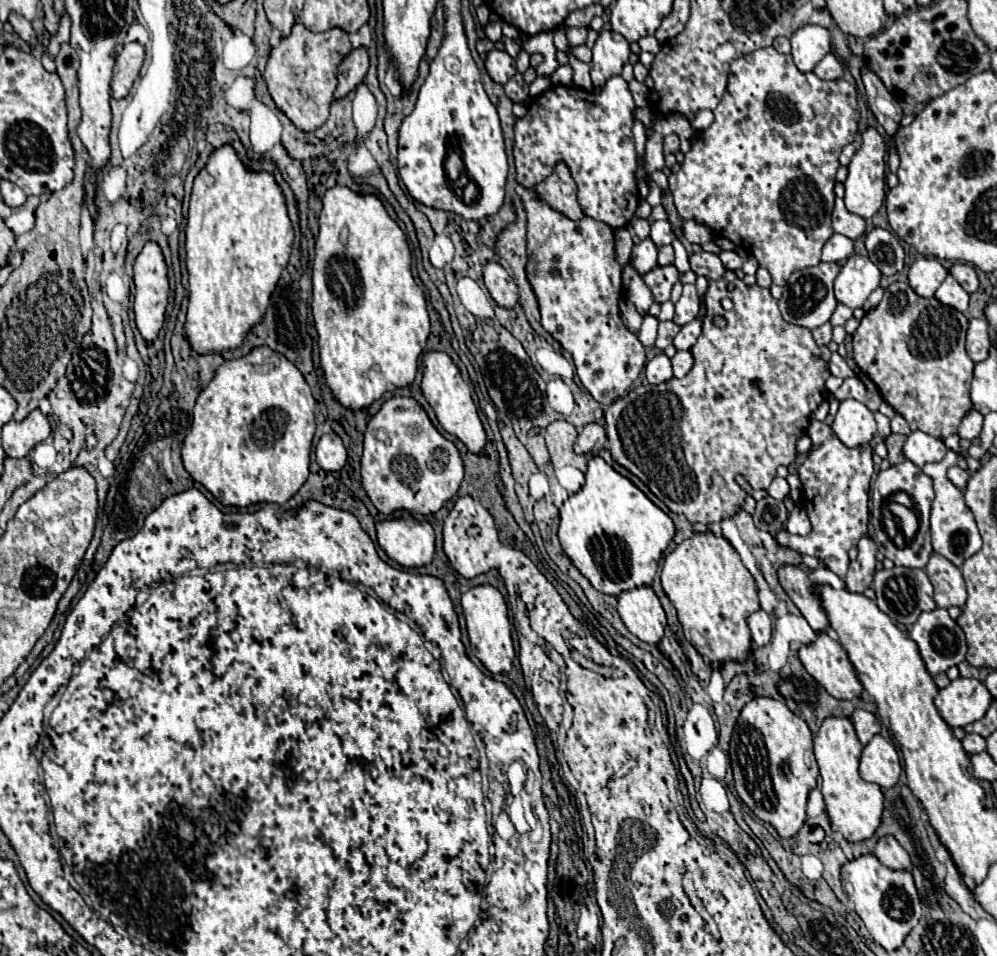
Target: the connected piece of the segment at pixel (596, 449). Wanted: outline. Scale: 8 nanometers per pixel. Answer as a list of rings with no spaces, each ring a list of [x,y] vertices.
[[[587,424],[583,432],[577,436],[573,448],[577,454],[599,454],[605,448],[605,442],[605,428],[599,424]]]

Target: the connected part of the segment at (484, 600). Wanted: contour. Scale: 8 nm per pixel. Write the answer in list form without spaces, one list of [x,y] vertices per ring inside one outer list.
[[[475,586],[461,596],[465,620],[467,620],[467,634],[471,644],[477,650],[477,658],[481,664],[493,674],[509,674],[515,658],[513,640],[511,640],[511,624],[507,614],[507,604],[501,592],[493,586]]]

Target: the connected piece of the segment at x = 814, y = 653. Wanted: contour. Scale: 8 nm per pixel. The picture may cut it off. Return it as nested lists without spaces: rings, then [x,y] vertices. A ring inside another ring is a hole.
[[[819,634],[817,642],[801,646],[799,658],[805,670],[835,698],[861,698],[863,684],[845,648],[831,634]]]

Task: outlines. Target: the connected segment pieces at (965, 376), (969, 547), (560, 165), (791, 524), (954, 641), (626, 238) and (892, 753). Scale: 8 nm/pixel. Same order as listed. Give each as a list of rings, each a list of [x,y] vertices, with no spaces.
[[[893,282],[877,308],[867,312],[853,334],[855,362],[867,374],[881,398],[901,414],[911,430],[947,438],[957,432],[963,416],[973,408],[969,386],[973,362],[965,352],[969,320],[937,298],[921,298],[905,282]]]
[[[949,450],[947,456],[941,462],[925,464],[923,472],[933,478],[933,486],[935,486],[935,500],[933,500],[933,506],[931,506],[931,542],[933,542],[933,550],[937,554],[945,556],[951,564],[961,566],[967,558],[971,558],[973,554],[979,552],[981,534],[975,526],[975,518],[973,518],[971,510],[963,502],[963,492],[957,486],[953,486],[945,476],[947,468],[951,468],[955,464],[957,464],[957,452]]]
[[[557,162],[551,176],[535,186],[537,194],[557,212],[565,214],[571,220],[581,220],[583,212],[577,202],[577,186],[565,162]]]
[[[793,508],[787,520],[787,530],[791,534],[799,534],[799,536],[807,536],[811,532],[811,522],[809,516],[803,508]]]
[[[945,608],[923,612],[909,630],[909,638],[919,646],[921,658],[931,676],[947,672],[947,668],[965,660],[965,634]]]
[[[617,228],[615,230],[615,252],[619,264],[625,268],[629,262],[629,254],[633,248],[633,240],[631,240],[631,232],[627,228]]]
[[[877,734],[863,748],[859,772],[861,772],[861,778],[867,782],[879,784],[881,788],[893,788],[901,774],[899,754],[895,746]]]

